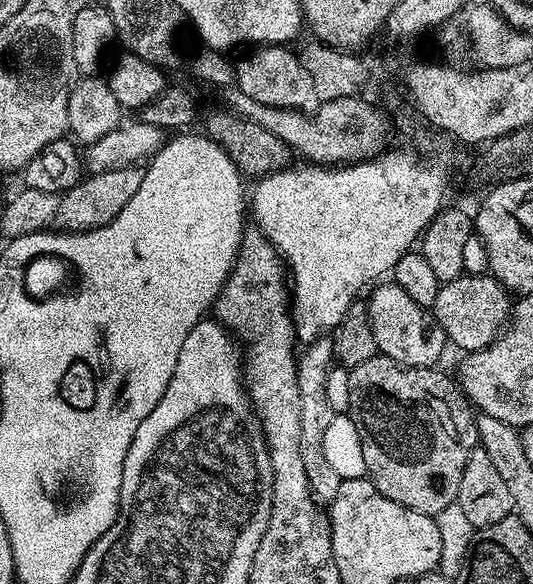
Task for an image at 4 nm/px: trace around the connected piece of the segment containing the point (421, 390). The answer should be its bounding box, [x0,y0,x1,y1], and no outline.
[347,355,478,515]

